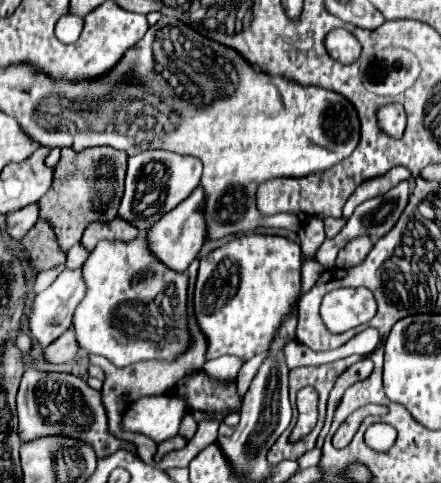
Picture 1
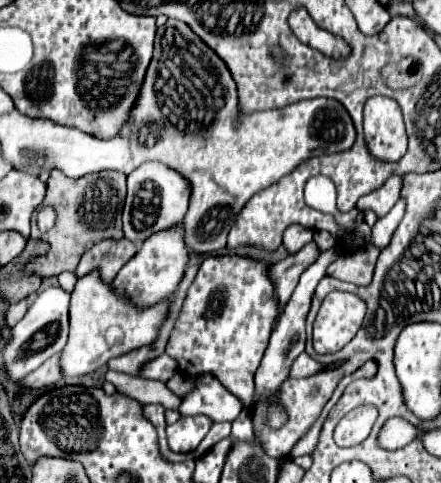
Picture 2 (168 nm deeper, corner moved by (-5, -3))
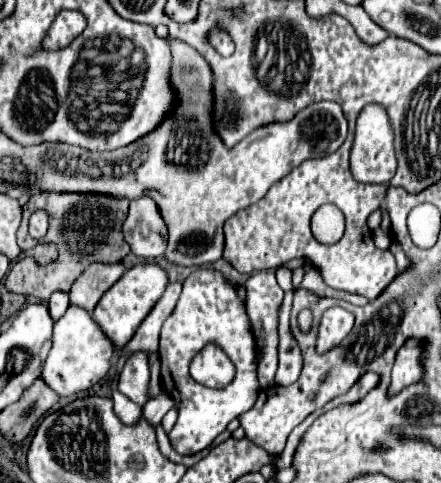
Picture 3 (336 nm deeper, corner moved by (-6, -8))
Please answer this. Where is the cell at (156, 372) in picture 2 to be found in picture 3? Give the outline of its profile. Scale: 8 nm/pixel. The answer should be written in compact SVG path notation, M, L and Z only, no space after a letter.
M134 352L118 378L118 390L130 398L133 402L143 407L148 398L148 386L150 382L150 366L147 354Z

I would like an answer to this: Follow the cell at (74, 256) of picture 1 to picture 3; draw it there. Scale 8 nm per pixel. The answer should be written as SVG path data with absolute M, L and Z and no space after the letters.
M54 292L52 298L48 300L48 310L50 310L50 316L52 320L58 320L68 308L68 294L64 292Z

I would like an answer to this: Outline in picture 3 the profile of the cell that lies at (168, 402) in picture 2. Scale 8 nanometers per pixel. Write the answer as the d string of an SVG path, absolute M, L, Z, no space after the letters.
M158 354L156 356L156 362L152 358L152 380L150 380L150 396L158 396L162 392L162 386L160 386L160 360L158 360Z

